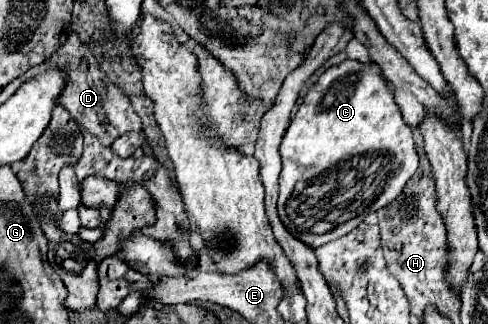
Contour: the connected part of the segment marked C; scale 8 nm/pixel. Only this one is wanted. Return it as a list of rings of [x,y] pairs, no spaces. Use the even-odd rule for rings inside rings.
[[[345,60],[339,66],[331,66],[309,88],[303,100],[305,102],[295,112],[279,147],[282,170],[277,210],[281,222],[293,236],[315,248],[341,238],[357,228],[367,212],[379,210],[395,200],[403,192],[405,182],[415,174],[419,154],[415,152],[413,126],[403,120],[401,110],[389,92],[389,82],[375,62],[363,64]]]

